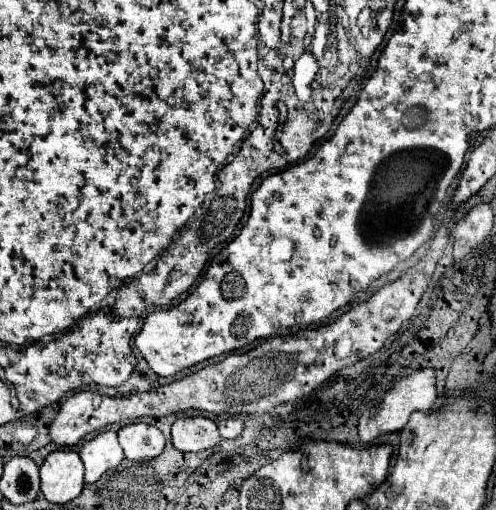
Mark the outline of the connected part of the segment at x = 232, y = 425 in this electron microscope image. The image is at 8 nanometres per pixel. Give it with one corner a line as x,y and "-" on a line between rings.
226,418
226,420
220,420
220,422
218,422
218,430
220,430
220,436
222,436
222,438
226,438
226,440
238,438
238,436
242,434
242,428
244,428
244,422
242,422
242,420

